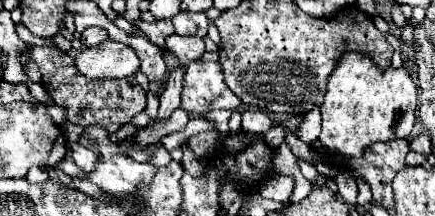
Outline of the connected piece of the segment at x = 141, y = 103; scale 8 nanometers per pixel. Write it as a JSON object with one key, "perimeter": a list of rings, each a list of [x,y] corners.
{"perimeter":[[[27,45],[25,51],[39,65],[41,75],[43,75],[43,81],[41,81],[43,87],[47,89],[47,93],[51,95],[55,105],[65,107],[67,121],[73,125],[83,125],[83,127],[85,125],[101,125],[109,133],[115,133],[147,107],[147,93],[137,83],[135,75],[131,75],[127,79],[117,79],[117,81],[109,81],[109,79],[107,81],[97,81],[97,79],[91,81],[91,79],[85,79],[85,75],[81,75],[73,67],[73,59],[59,49]]]}

